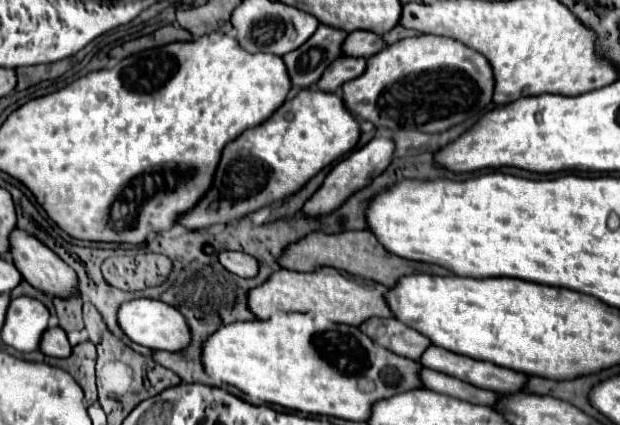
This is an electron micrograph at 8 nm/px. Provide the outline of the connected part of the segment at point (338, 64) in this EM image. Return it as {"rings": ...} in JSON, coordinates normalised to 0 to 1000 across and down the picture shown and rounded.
{"rings":[[[548,134],[548,144],[539,144],[526,167],[523,181],[516,181],[513,205],[529,209],[532,219],[545,219],[548,205],[558,191],[568,191],[581,181],[590,167],[590,139],[587,134]]]}

